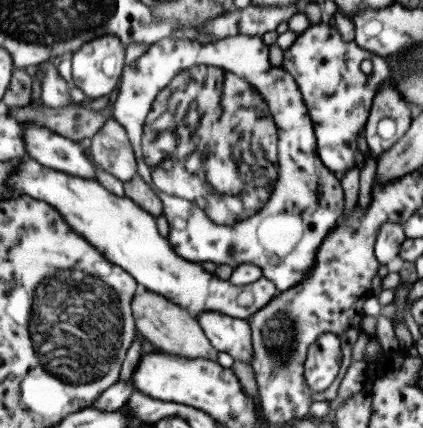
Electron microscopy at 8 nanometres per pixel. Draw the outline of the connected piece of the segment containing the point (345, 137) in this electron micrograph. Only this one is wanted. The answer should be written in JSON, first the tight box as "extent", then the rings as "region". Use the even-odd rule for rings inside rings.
{"extent":[281,21,393,181],"region":[[[324,21],[311,25],[310,28],[304,30],[302,34],[297,36],[292,46],[287,48],[283,53],[281,67],[294,77],[302,93],[304,102],[306,102],[306,108],[310,110],[309,114],[312,124],[314,124],[317,151],[320,160],[323,162],[324,167],[328,168],[328,171],[332,172],[341,181],[344,175],[346,175],[346,171],[350,167],[354,168],[356,165],[358,136],[363,134],[376,93],[379,91],[379,88],[392,86],[393,84],[391,67],[386,62],[385,57],[360,48],[356,40],[350,42],[342,40],[342,36],[338,34],[335,26],[330,26],[330,24]],[[364,60],[372,62],[372,71],[370,74],[365,74],[360,67],[360,64]]]}

